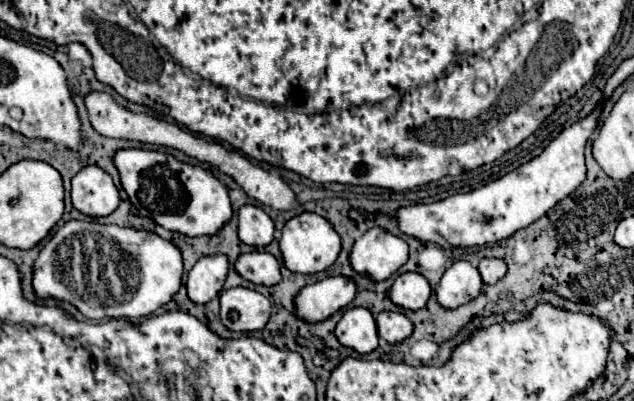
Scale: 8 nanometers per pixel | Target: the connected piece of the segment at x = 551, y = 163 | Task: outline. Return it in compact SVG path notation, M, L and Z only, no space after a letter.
M599 110L561 130L561 134L553 142L549 142L549 146L537 158L521 164L517 170L505 174L499 180L433 204L413 204L397 208L395 218L399 230L421 242L435 242L443 248L485 246L509 238L519 228L525 228L547 214L559 200L569 196L585 180L583 148L597 128L597 114Z

